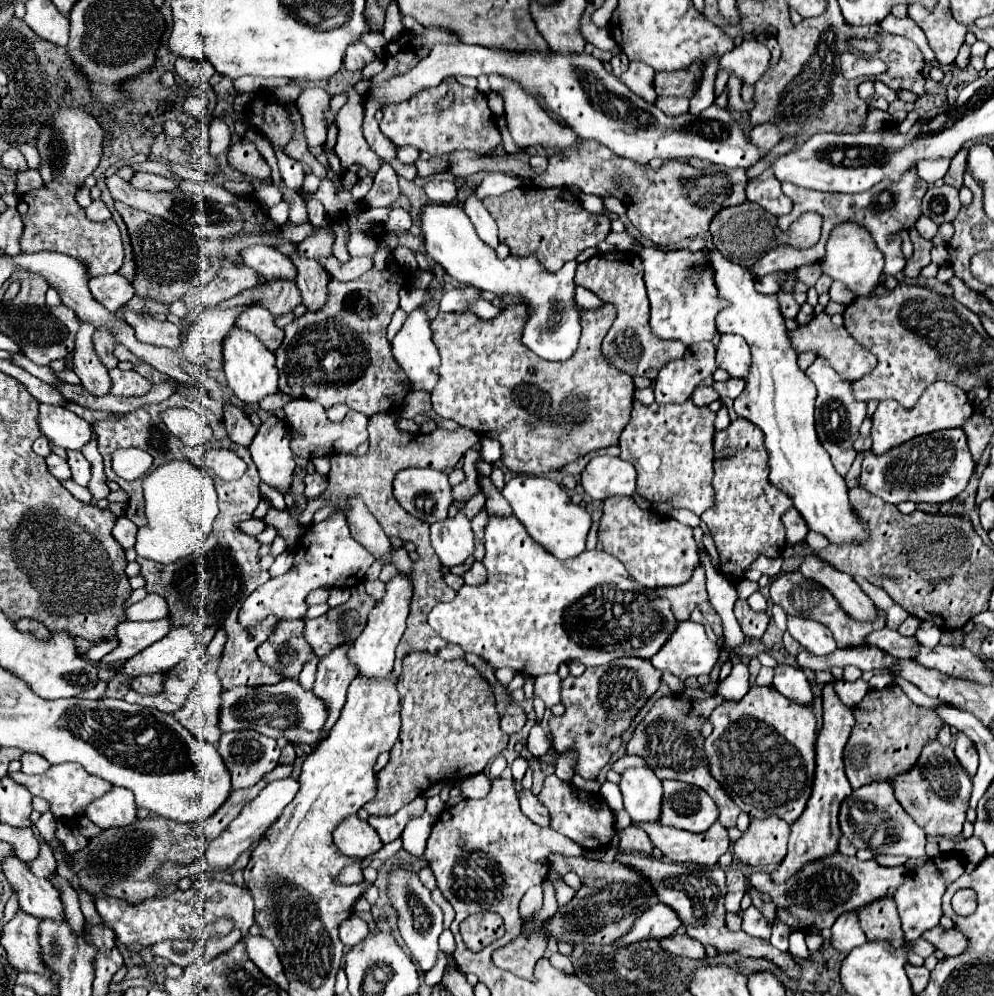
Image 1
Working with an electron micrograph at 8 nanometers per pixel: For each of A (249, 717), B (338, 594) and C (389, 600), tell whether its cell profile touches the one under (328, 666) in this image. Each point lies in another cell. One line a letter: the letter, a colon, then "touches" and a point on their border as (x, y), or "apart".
A: touches (326, 715)
B: apart
C: touches (350, 661)

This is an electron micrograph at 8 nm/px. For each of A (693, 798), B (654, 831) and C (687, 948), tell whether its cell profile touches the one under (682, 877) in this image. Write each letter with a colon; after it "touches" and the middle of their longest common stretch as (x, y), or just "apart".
A: apart
B: touches (674, 862)
C: touches (695, 939)

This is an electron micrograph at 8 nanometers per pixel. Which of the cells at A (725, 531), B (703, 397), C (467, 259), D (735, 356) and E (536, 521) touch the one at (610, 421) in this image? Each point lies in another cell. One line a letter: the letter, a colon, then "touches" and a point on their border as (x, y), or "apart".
A: apart
B: apart
C: touches (541, 356)
D: apart
E: touches (530, 474)

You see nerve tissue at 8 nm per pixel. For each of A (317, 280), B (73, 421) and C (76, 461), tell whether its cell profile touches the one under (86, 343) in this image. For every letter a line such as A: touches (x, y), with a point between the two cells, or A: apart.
A: apart
B: apart
C: apart

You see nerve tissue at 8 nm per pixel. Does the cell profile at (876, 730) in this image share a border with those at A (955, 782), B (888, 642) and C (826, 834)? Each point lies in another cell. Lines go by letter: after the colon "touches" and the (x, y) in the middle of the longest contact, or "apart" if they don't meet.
A: touches (916, 759)
B: apart
C: touches (844, 749)

